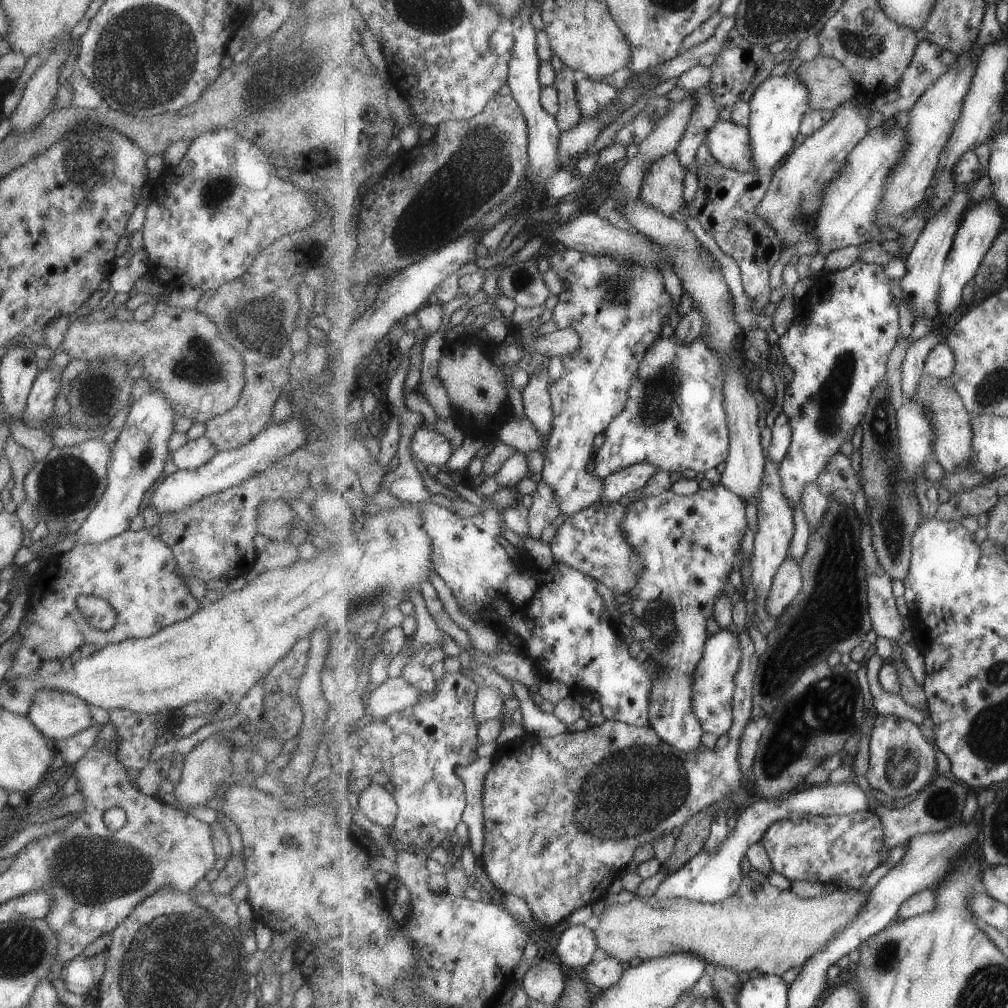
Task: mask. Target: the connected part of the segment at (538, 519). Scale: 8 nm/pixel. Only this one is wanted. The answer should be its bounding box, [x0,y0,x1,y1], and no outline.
[528,480,562,538]

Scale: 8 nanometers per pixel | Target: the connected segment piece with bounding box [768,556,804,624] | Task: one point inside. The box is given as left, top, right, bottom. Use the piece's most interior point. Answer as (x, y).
(788, 583)

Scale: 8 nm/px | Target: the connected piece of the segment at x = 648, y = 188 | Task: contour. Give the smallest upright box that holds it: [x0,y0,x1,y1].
[640,152,686,217]

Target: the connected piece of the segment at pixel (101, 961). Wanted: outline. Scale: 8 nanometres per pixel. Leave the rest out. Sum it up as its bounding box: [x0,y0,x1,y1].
[60,950,107,995]

